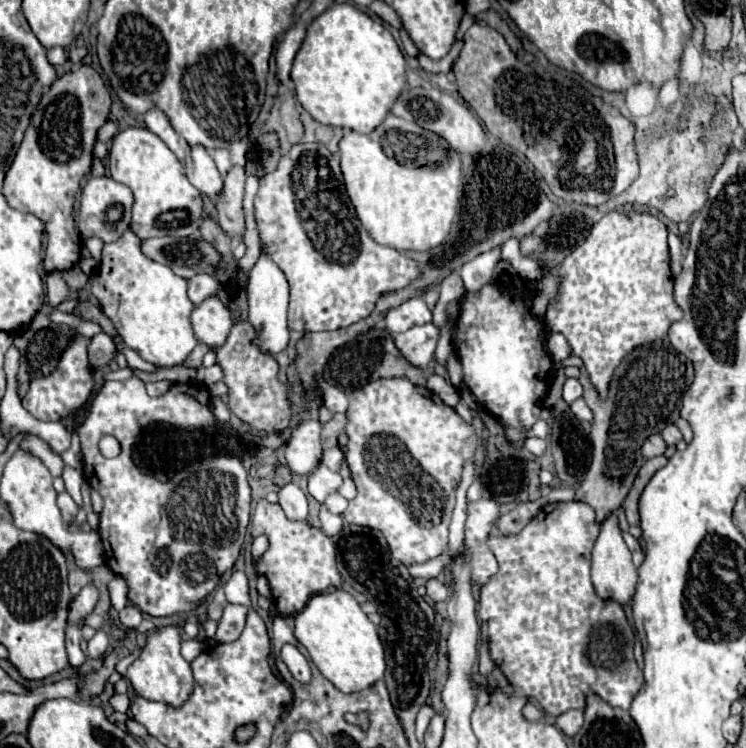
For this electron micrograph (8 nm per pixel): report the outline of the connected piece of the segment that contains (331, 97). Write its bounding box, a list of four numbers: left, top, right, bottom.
[292,4,406,134]

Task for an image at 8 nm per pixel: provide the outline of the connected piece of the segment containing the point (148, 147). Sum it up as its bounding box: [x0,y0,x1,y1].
[108,128,202,238]

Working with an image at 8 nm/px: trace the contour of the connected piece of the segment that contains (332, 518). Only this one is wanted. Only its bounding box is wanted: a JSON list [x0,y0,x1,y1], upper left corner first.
[320,506,342,536]

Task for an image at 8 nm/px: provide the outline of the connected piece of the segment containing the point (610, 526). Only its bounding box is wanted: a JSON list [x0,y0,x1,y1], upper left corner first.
[592,514,638,604]

